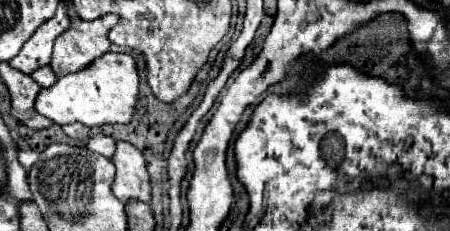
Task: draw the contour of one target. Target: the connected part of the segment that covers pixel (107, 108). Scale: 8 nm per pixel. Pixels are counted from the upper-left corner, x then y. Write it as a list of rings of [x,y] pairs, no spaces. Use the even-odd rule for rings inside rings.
[[[107,52],[103,58],[95,60],[89,68],[57,78],[55,86],[43,88],[37,96],[35,108],[41,116],[53,120],[59,126],[81,122],[85,126],[103,124],[127,124],[137,106],[139,94],[139,72],[137,62],[129,54]]]

